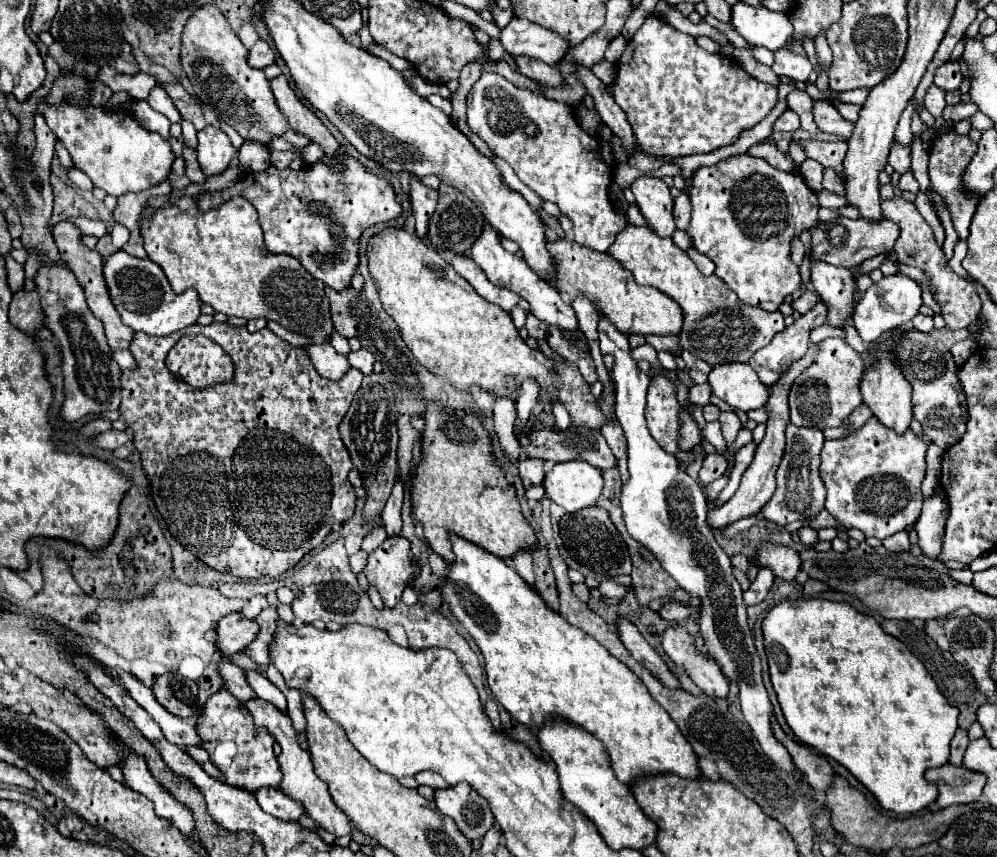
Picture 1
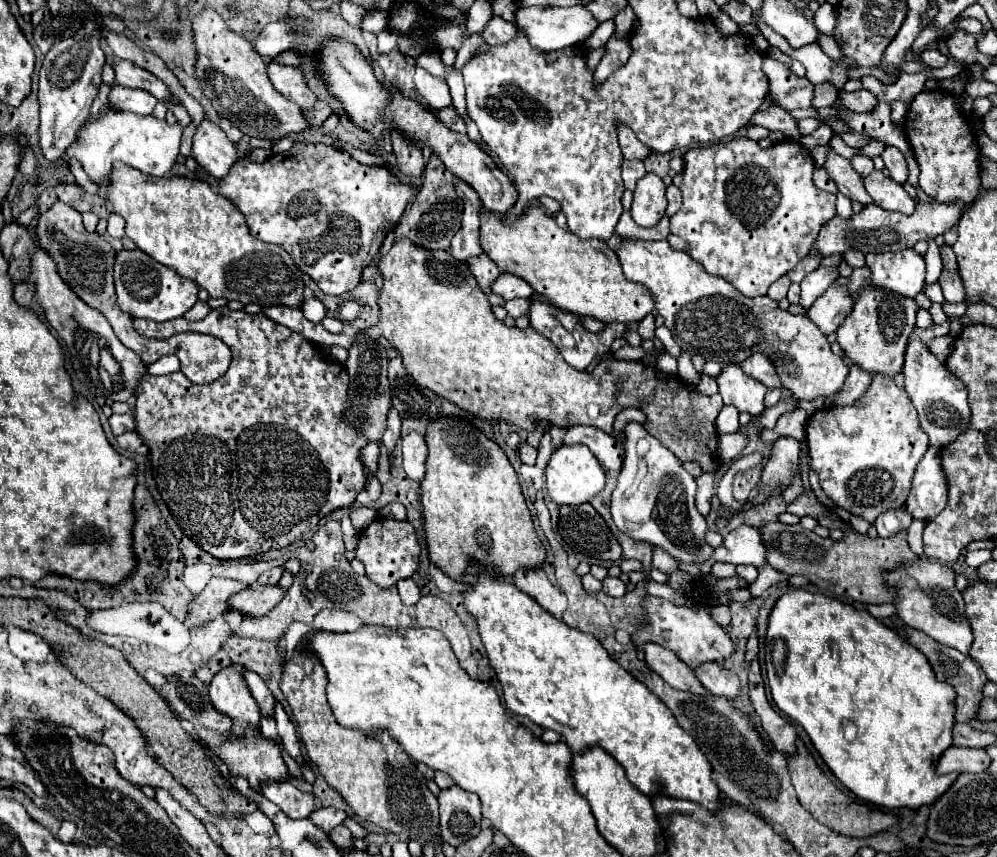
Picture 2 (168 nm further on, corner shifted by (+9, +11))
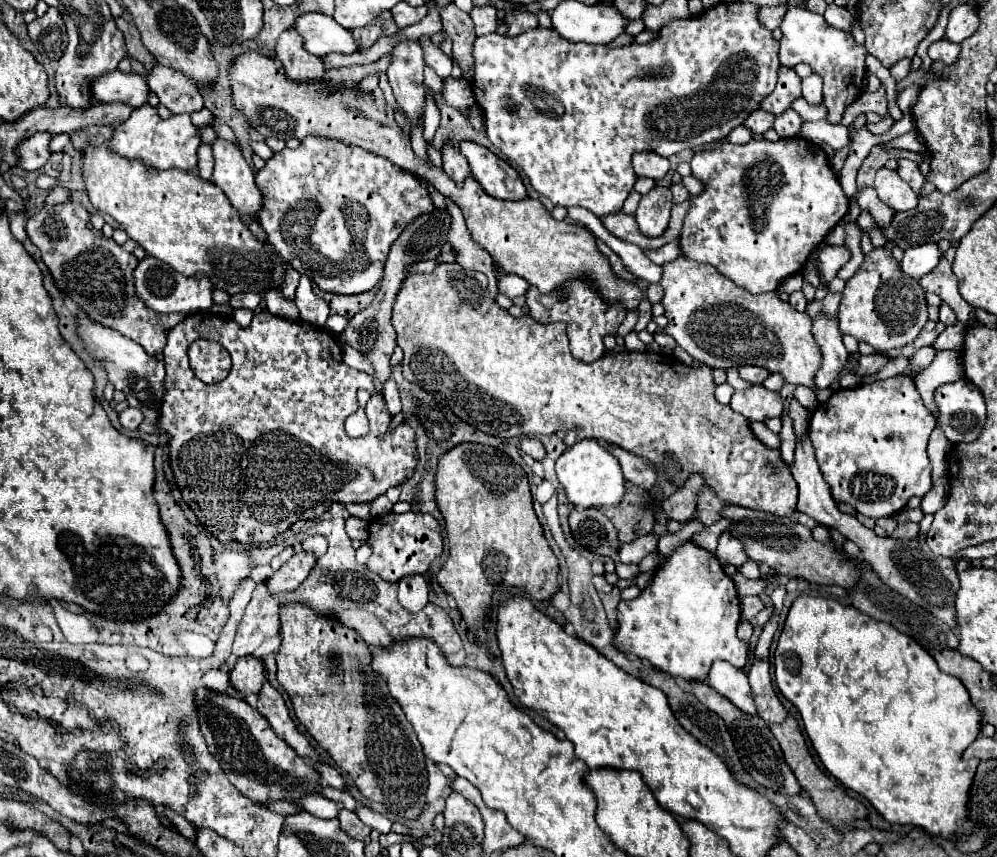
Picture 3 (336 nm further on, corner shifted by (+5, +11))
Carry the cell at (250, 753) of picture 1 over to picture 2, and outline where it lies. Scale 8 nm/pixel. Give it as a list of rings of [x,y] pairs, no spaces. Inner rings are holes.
[[[228,666],[212,678],[210,700],[218,712],[224,712],[234,720],[234,736],[242,736],[246,728],[258,728],[262,718],[260,708],[244,684],[242,670],[236,666]]]

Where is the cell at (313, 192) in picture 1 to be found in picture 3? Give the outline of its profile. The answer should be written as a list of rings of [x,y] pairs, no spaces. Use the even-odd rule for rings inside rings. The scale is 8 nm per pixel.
[[[314,136],[304,138],[296,150],[284,148],[266,160],[266,166],[256,172],[256,186],[262,192],[262,208],[256,218],[268,236],[268,244],[300,274],[306,274],[324,292],[334,294],[372,290],[380,282],[388,250],[404,226],[434,208],[428,190],[390,160],[336,140],[316,140]]]

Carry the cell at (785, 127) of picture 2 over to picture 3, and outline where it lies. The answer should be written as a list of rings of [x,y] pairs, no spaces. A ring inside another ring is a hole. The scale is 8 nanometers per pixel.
[[[758,108],[756,112],[752,112],[752,116],[748,116],[748,120],[744,122],[744,126],[748,126],[756,134],[764,134],[764,132],[772,130],[774,118],[776,116],[770,116],[770,112],[764,112],[762,108]]]

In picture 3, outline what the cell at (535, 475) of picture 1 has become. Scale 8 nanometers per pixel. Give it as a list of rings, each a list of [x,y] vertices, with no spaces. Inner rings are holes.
[[[524,438],[522,444],[520,444],[520,448],[522,448],[522,452],[530,454],[534,460],[544,460],[544,458],[546,458],[546,448],[544,448],[544,444],[542,444],[540,440],[536,440],[536,438]]]

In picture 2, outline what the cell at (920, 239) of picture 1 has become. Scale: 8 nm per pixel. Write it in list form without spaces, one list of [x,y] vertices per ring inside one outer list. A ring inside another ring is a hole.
[[[880,170],[870,172],[864,178],[864,186],[868,194],[874,198],[874,204],[878,204],[884,210],[896,210],[902,214],[912,214],[916,202],[910,198],[910,194],[894,182],[890,176],[884,176]]]

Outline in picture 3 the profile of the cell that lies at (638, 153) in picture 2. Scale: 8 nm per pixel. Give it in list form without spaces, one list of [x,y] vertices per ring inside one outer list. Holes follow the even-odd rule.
[[[636,152],[632,156],[632,164],[634,164],[634,172],[638,176],[648,176],[654,180],[660,180],[662,176],[666,176],[666,172],[670,168],[668,158],[662,158],[656,152]]]

